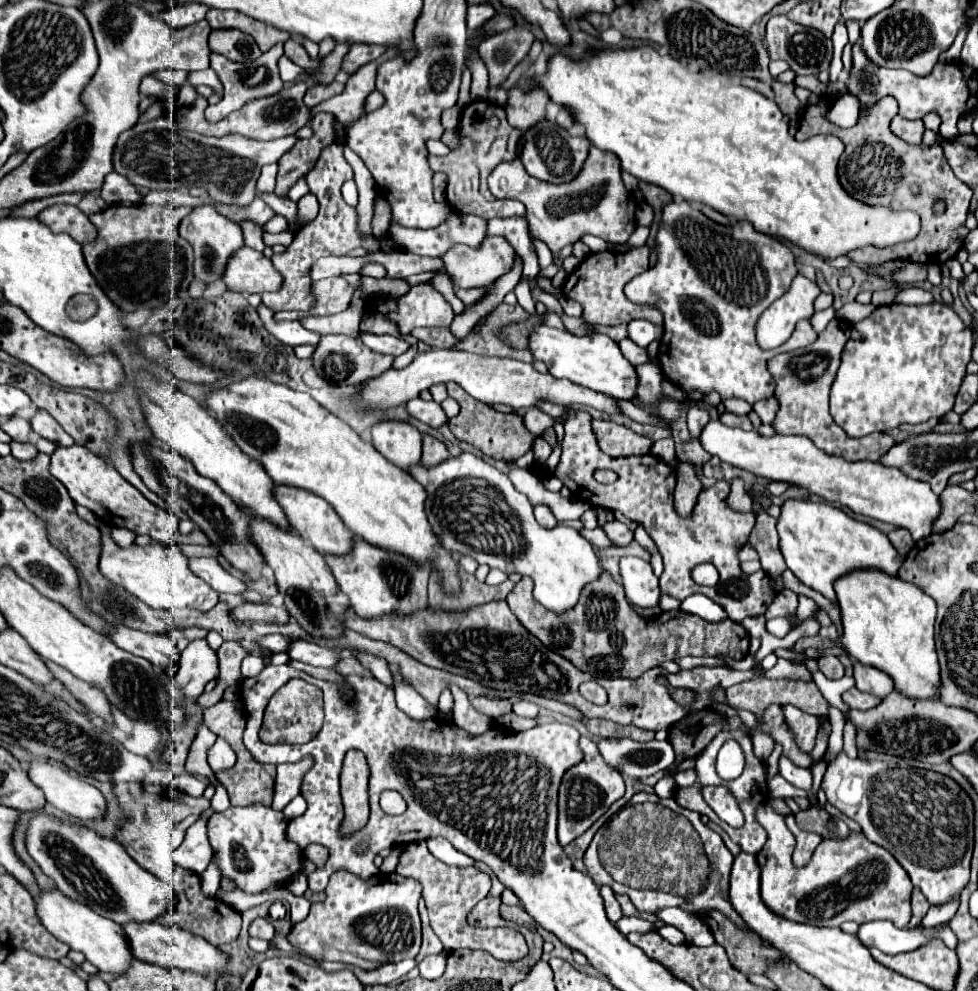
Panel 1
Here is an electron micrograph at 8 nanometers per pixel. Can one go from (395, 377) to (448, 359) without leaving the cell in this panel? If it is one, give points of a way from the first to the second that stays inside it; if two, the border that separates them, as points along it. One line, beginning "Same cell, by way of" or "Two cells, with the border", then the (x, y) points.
Same cell, by way of (422, 372)

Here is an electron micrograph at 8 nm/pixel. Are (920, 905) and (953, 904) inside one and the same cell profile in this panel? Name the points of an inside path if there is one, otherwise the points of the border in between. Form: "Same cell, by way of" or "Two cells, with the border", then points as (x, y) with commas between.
Two cells, with the border (921, 924), (921, 921), (924, 919), (924, 916), (926, 916), (926, 914), (928, 913), (928, 910), (930, 909), (931, 905)

